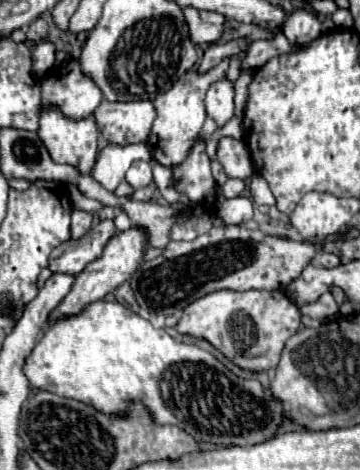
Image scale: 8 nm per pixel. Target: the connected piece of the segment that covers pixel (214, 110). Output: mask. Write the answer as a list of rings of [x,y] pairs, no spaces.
[[[227,77],[221,81],[213,81],[213,85],[209,87],[205,97],[205,109],[207,115],[217,121],[217,127],[223,127],[233,117],[233,95],[233,83]]]

